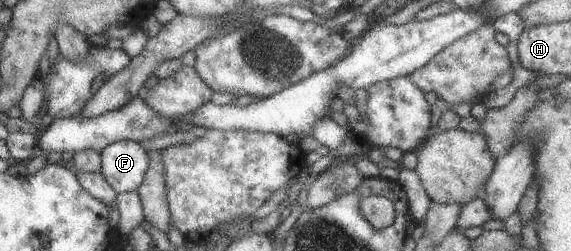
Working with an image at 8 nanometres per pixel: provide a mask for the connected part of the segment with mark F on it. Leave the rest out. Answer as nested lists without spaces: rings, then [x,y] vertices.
[[[117,140],[100,152],[99,173],[117,195],[139,187],[148,166],[146,151],[139,142]]]

